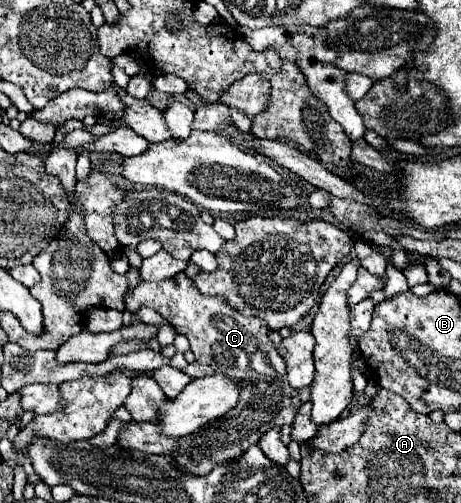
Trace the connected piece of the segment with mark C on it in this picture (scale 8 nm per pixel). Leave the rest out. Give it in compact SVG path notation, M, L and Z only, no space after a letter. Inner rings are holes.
M179 272L175 278L161 282L141 282L133 294L125 298L127 308L135 314L141 306L149 306L165 320L177 326L179 334L191 342L191 352L199 364L209 364L217 374L225 374L239 386L239 402L225 416L205 424L199 432L177 440L177 448L169 454L181 472L207 476L217 464L229 464L247 452L245 448L277 426L293 424L293 416L301 406L299 392L289 386L285 362L269 340L269 328L261 318L243 316L231 310L223 298L203 296L191 278Z

